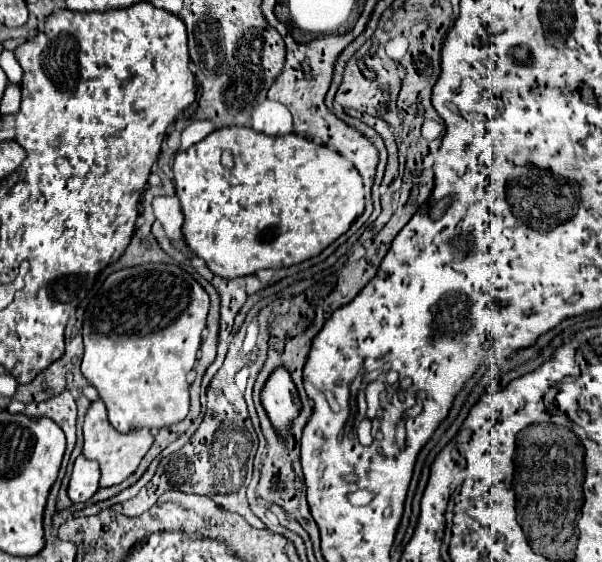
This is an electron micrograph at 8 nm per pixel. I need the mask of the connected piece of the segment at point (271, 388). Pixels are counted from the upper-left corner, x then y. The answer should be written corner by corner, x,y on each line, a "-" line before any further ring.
276,368
272,376
268,378
264,390
262,390
262,404
274,424
274,428
282,434
288,436
288,428
292,420
298,416
300,410
300,400
296,394
296,386
286,372
286,368

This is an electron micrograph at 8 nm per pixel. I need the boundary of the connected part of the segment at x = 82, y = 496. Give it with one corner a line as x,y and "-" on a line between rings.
78,456
74,462
70,486
68,486
70,500
72,502
88,502
98,490
98,480
100,480
98,462

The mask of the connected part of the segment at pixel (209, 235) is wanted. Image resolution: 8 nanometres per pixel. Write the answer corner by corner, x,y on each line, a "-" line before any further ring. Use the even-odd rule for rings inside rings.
230,126
230,128
220,128
214,130
212,134
208,134
204,140
200,140
198,144
190,146
188,150
180,150
174,158
172,164
174,170
174,182
176,182
176,194
180,198
182,204
182,212
184,212
184,226
182,226
182,234
186,238
186,244
190,246
190,250
200,256
202,260
206,260
206,266
216,274
216,276
224,276
224,278
238,278
238,276
248,276
254,274
262,268
286,268
292,264
300,264
312,256
318,256
324,248
328,248
338,236
342,236
352,222
356,220
356,216
360,216
364,212
364,188
362,188
362,176
358,174
358,170
354,168
354,164
350,160
346,160
344,156
340,156
338,152
330,150
328,146
320,146
308,138
302,138
298,134
286,134
286,136
266,136
260,134
252,128
246,126
-
224,150
230,150
234,156
234,168
224,168
220,164
220,154

